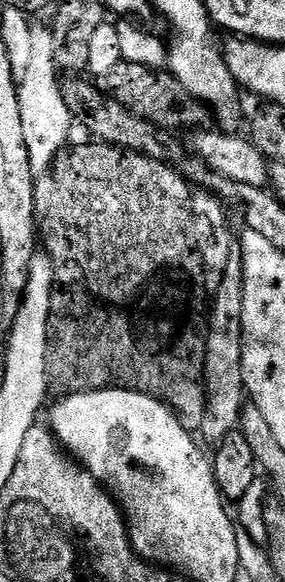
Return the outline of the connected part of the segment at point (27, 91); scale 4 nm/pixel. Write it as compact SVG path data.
M37 26L35 30L33 30L33 45L31 46L30 66L27 68L25 79L18 83L20 88L20 104L22 105L22 129L24 132L26 132L26 149L30 153L30 165L32 166L32 174L37 177L43 175L44 172L47 171L49 167L51 167L57 155L59 155L61 151L65 150L65 148L69 146L70 140L68 140L68 134L71 133L72 127L74 128L74 120L72 114L66 109L66 101L60 92L61 80L59 78L56 79L56 76L58 76L58 70L55 65L54 57L54 37L52 36L51 30L49 30L47 26L44 27Z

